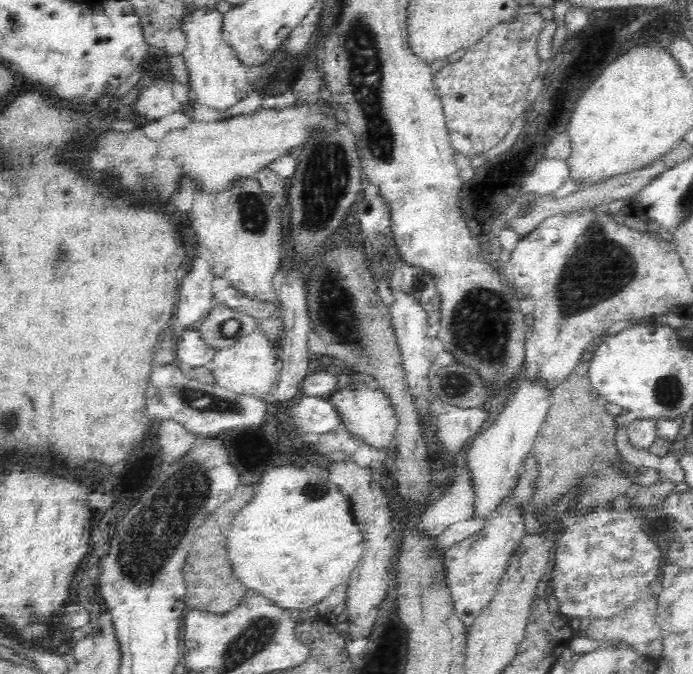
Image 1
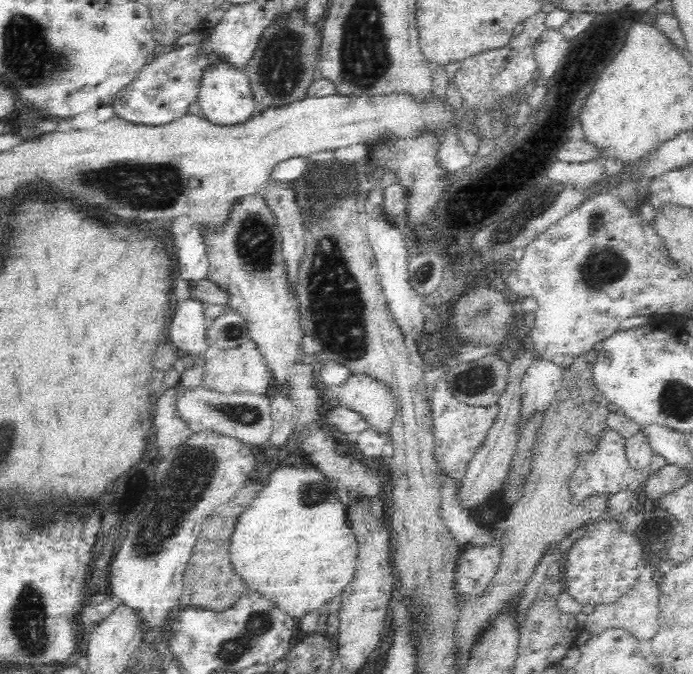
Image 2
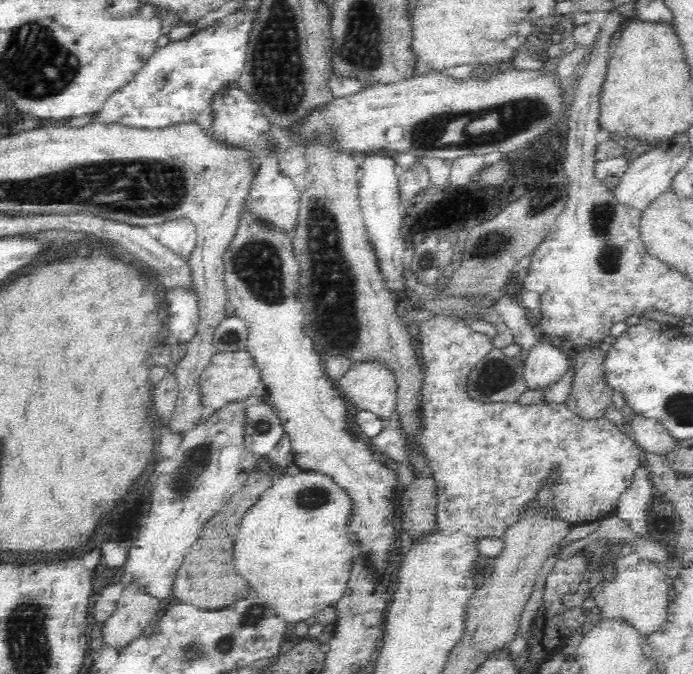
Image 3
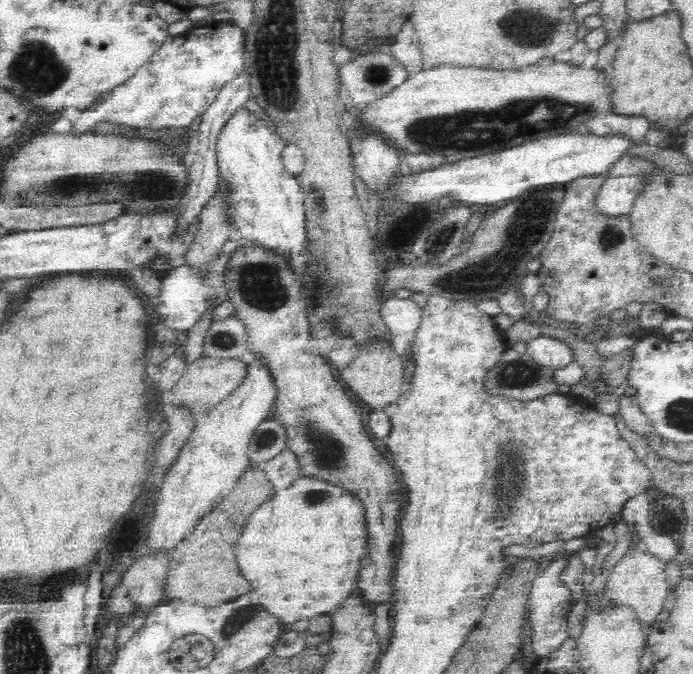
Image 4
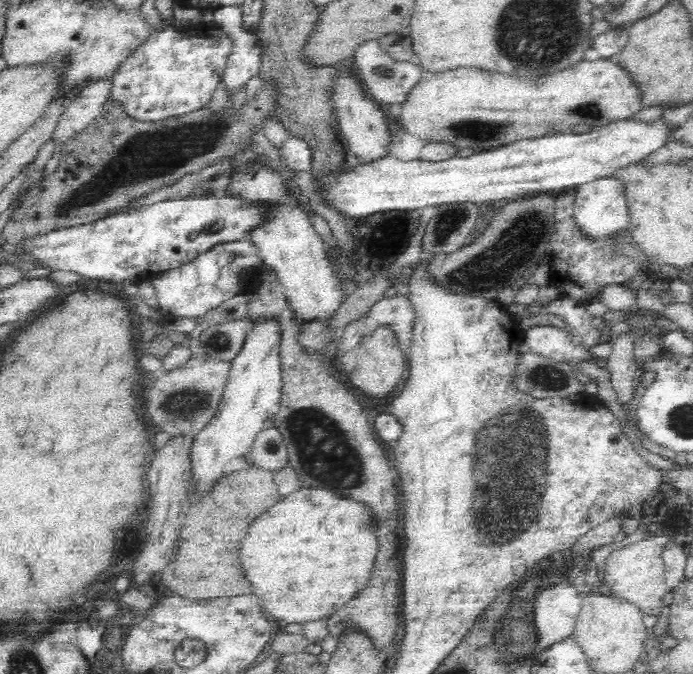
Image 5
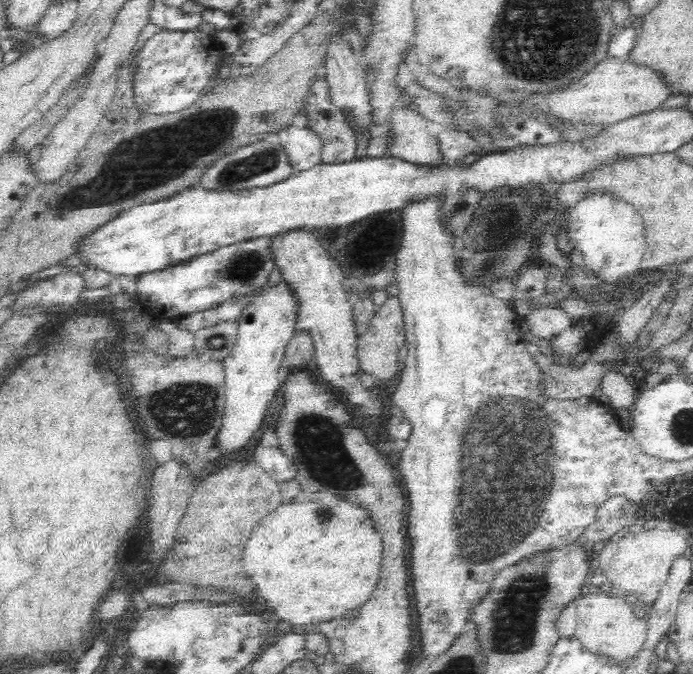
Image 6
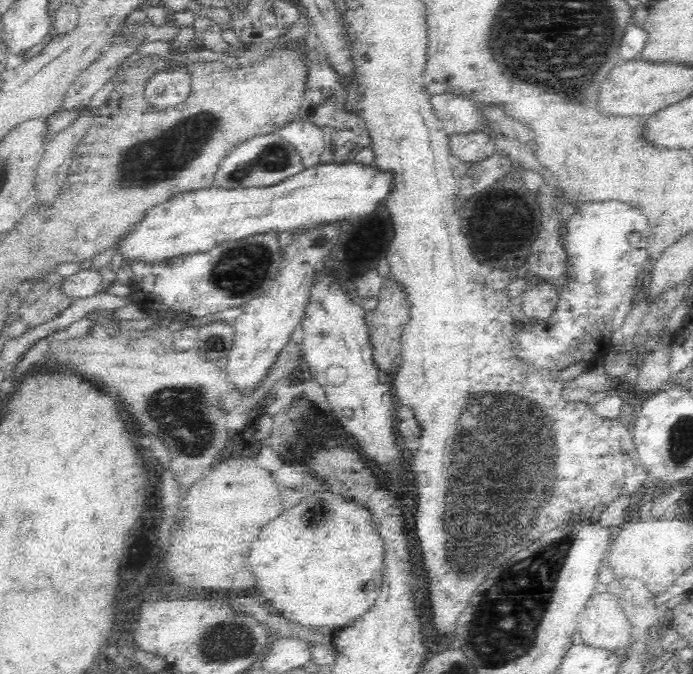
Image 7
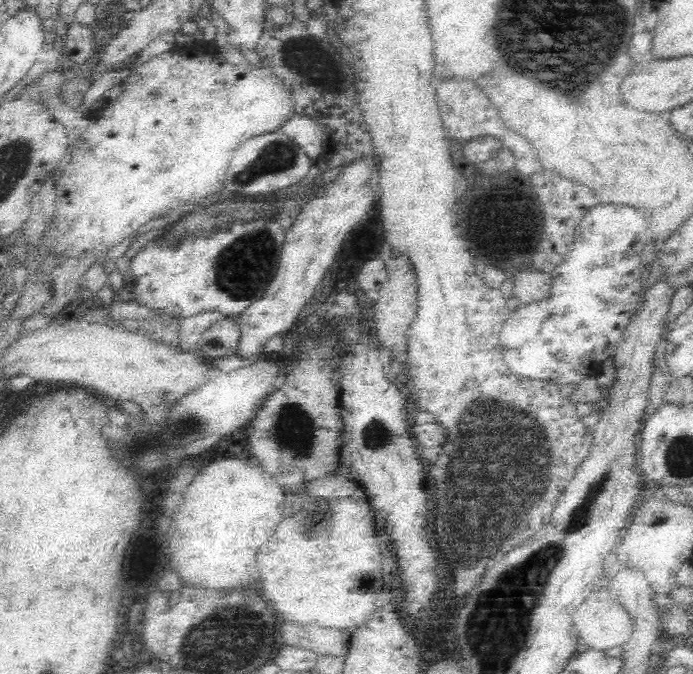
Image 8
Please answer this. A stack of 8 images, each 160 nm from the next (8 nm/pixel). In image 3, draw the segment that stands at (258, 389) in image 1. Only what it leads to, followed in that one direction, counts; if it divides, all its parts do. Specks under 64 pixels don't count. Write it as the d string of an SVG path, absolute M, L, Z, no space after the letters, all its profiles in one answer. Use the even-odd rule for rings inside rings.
M247 349L238 350L238 352L217 352L212 357L210 364L206 365L206 368L204 368L199 376L201 405L204 411L209 412L220 408L222 405L241 401L246 397L252 396L260 382L261 376L259 370L255 367L254 359Z

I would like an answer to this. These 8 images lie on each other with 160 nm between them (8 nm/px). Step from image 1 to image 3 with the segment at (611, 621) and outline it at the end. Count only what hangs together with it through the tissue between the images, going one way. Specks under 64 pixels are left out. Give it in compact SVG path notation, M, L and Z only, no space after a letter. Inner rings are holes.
M640 559L634 568L620 567L614 576L602 582L594 592L591 606L603 618L624 618L642 635L657 631L668 614L668 575L662 572L655 561Z

